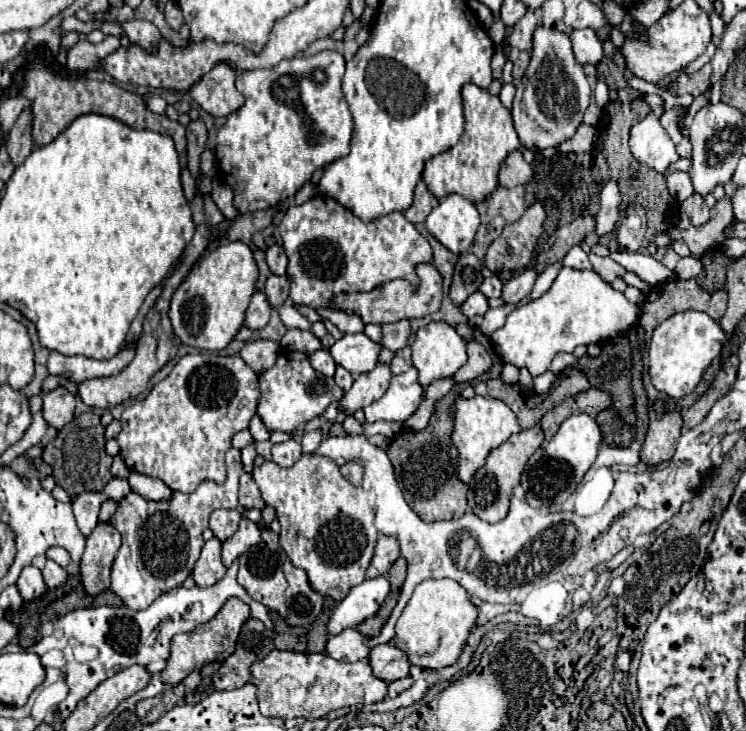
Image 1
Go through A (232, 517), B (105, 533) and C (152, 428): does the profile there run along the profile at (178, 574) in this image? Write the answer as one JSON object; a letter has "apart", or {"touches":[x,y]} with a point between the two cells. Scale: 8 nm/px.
{"A":{"touches":[215,510]},"B":{"touches":[116,553]},"C":{"touches":[208,479]}}

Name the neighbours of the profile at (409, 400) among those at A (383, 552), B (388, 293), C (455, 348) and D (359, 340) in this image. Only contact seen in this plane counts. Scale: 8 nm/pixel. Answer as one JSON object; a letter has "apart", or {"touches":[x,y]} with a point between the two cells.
{"A":"apart","B":"apart","C":{"touches":[417,375]},"D":"apart"}

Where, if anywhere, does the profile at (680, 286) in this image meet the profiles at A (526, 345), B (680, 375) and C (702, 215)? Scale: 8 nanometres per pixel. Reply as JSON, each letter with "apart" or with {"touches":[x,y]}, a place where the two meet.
{"A":{"touches":[639,314]},"B":{"touches":[682,311]},"C":"apart"}

